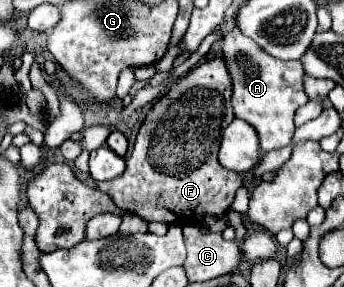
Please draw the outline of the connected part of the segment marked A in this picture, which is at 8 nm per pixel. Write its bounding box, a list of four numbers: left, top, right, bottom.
[223,29,309,153]

